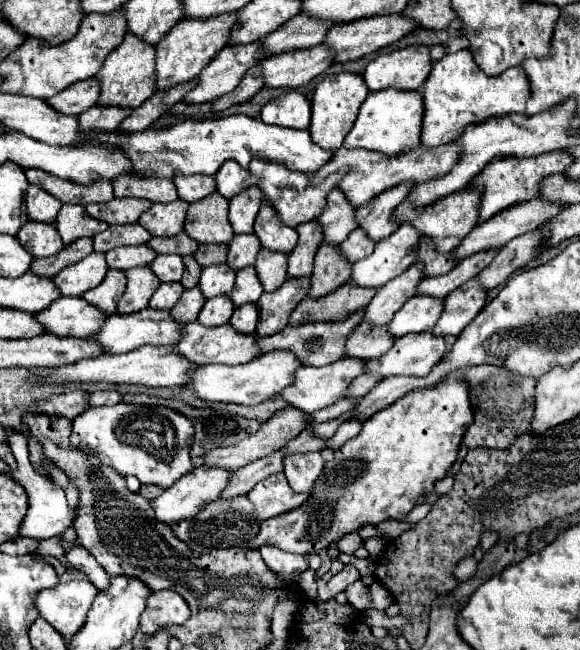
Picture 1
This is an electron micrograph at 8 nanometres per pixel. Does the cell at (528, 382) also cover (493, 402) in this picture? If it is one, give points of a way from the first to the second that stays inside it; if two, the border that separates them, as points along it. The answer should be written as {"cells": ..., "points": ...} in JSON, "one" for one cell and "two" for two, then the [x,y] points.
{"cells":"one","points":[[512,394]]}

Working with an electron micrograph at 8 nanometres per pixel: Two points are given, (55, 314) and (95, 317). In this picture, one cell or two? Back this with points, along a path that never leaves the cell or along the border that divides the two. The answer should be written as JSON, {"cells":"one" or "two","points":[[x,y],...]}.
{"cells":"one","points":[[64,323]]}

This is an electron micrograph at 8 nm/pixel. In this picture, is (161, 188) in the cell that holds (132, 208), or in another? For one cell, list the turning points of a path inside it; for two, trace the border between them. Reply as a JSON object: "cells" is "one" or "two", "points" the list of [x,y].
{"cells":"two","points":[[114,198],[137,197],[140,199],[147,199],[148,201],[151,201],[153,204]]}

